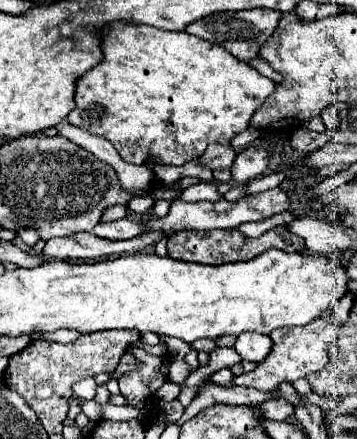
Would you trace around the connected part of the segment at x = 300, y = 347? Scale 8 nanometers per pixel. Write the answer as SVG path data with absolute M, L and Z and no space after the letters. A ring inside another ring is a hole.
M319 317L303 327L289 327L289 329L273 331L269 335L275 343L273 351L267 355L267 359L263 359L257 365L255 371L235 377L233 385L255 387L259 391L269 393L269 391L275 391L281 383L293 383L301 377L307 377L309 373L319 371L327 363L327 333L337 333L337 329L339 325L335 325L329 317Z

